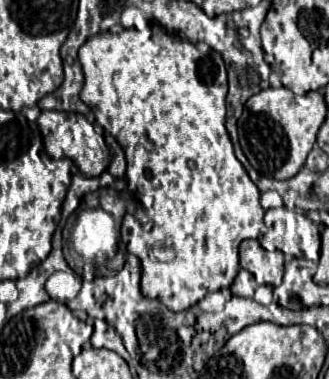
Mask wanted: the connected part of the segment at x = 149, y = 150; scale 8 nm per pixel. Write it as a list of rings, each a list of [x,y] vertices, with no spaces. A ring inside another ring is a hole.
[[[152,24],[148,30],[138,32],[136,28],[124,30],[122,34],[112,34],[112,32],[104,32],[98,34],[94,38],[90,38],[78,52],[78,60],[82,64],[84,70],[84,88],[80,92],[80,98],[94,108],[96,114],[96,122],[110,132],[112,136],[116,136],[116,140],[120,142],[120,146],[126,152],[126,180],[128,180],[128,190],[134,194],[134,198],[138,200],[138,204],[142,206],[146,218],[136,218],[136,216],[126,216],[120,228],[120,238],[126,246],[128,252],[132,252],[134,256],[140,258],[142,264],[142,280],[140,280],[140,290],[146,298],[156,298],[160,300],[168,310],[172,312],[184,312],[190,306],[194,306],[198,300],[202,300],[206,294],[222,290],[222,288],[230,288],[230,284],[234,282],[240,264],[238,264],[238,246],[242,240],[246,238],[260,238],[266,232],[264,226],[264,210],[260,206],[260,190],[256,188],[256,184],[250,180],[250,176],[246,174],[244,166],[238,162],[238,158],[234,156],[232,150],[232,142],[230,136],[226,132],[224,120],[226,120],[226,92],[228,92],[228,82],[226,82],[226,66],[222,62],[220,54],[214,54],[212,50],[206,54],[202,50],[198,50],[198,46],[190,44],[190,42],[182,42],[180,38],[174,38],[166,32],[162,32],[158,28],[158,24]]]

